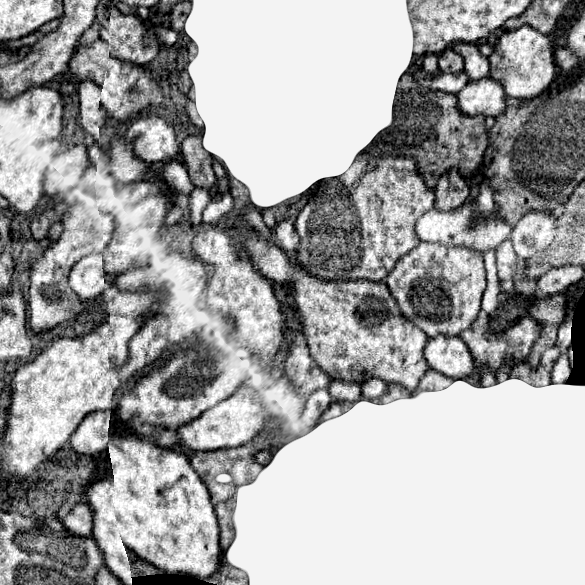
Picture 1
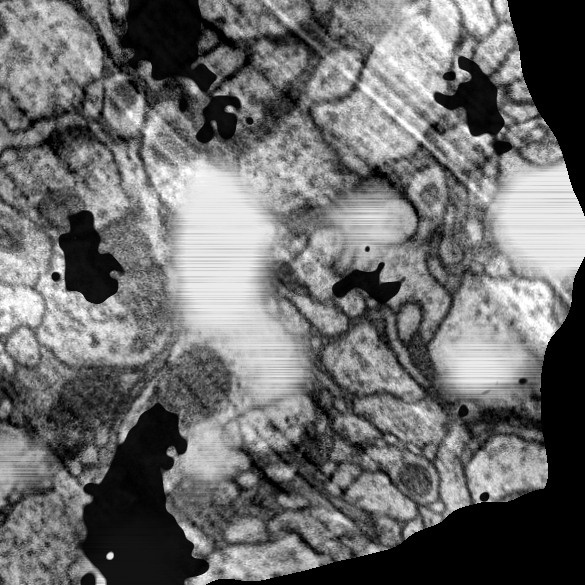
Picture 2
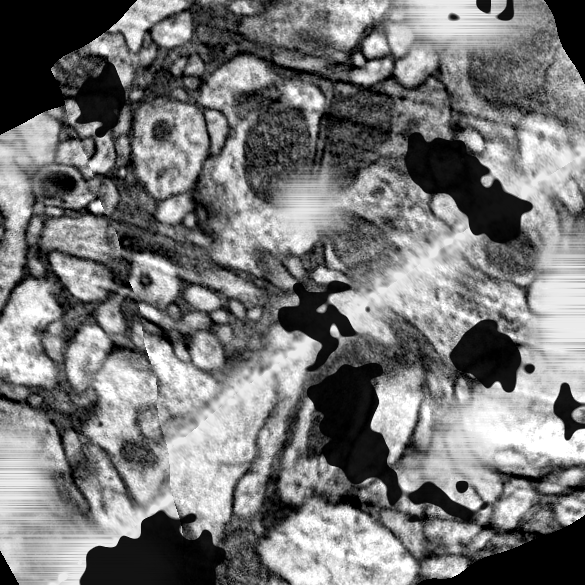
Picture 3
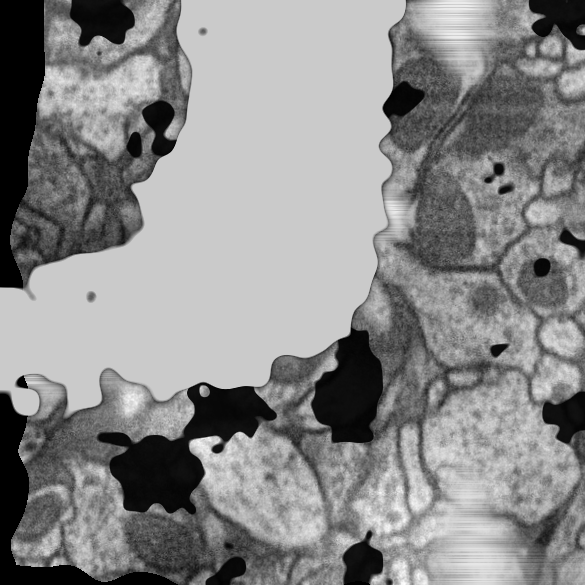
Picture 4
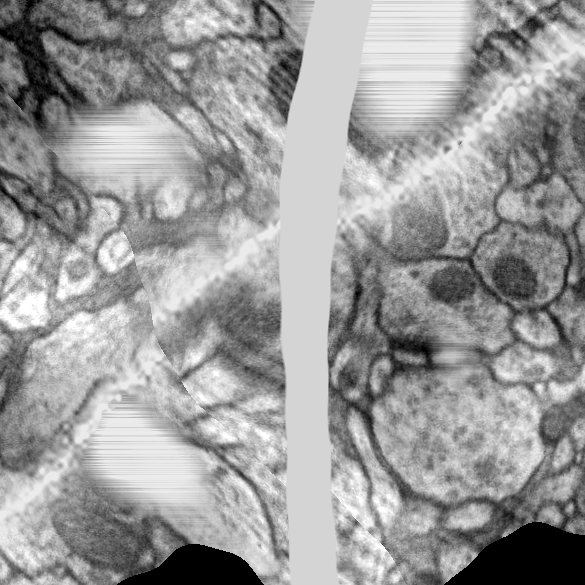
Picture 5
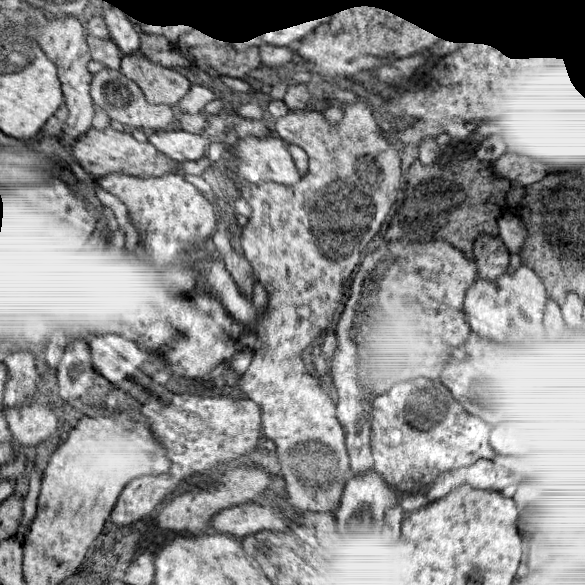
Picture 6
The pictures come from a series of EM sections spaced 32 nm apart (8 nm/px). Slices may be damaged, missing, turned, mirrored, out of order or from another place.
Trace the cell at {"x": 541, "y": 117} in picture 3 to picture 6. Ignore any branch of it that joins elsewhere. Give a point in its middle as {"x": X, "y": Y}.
{"x": 573, "y": 310}

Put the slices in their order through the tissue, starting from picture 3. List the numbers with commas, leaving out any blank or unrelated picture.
3, 4, 1, 5, 2, 6

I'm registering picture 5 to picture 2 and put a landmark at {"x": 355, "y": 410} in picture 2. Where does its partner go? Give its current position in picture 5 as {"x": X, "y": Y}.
{"x": 117, "y": 21}

